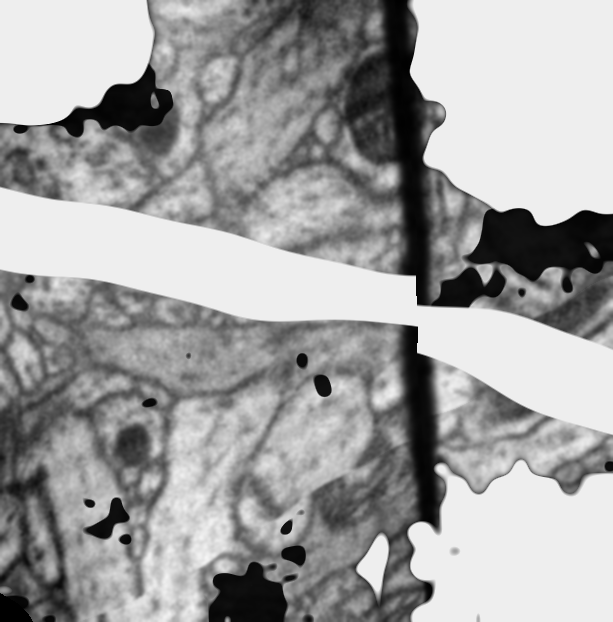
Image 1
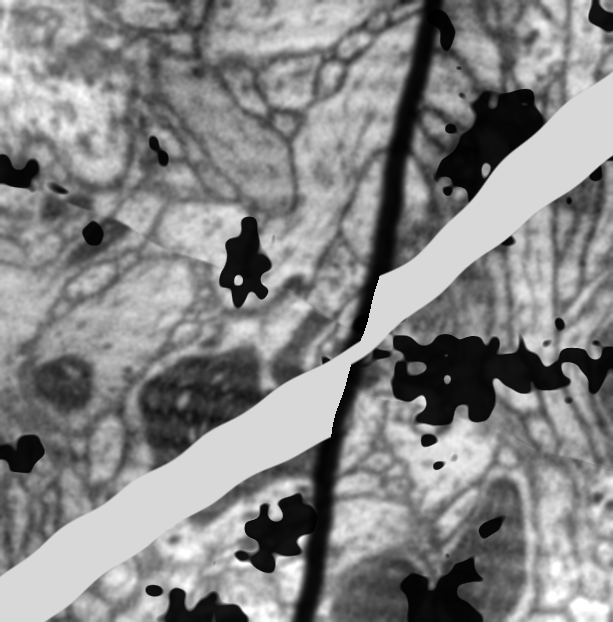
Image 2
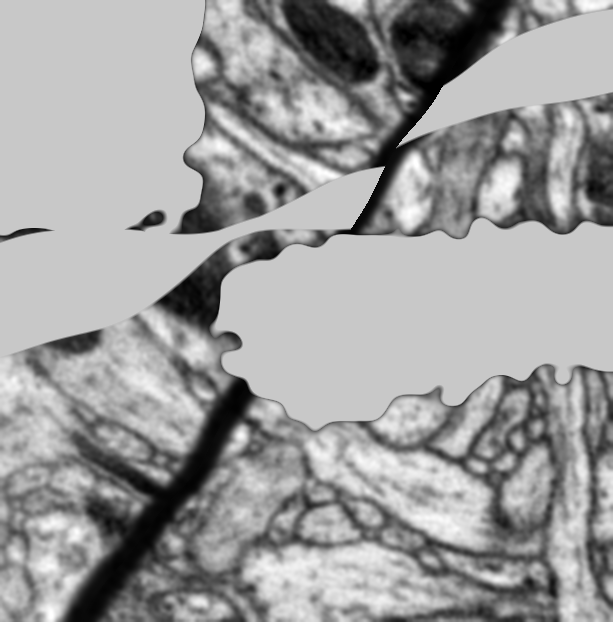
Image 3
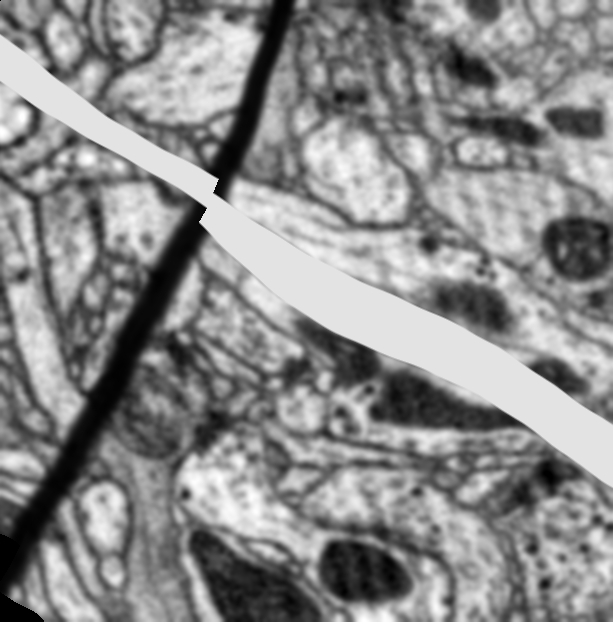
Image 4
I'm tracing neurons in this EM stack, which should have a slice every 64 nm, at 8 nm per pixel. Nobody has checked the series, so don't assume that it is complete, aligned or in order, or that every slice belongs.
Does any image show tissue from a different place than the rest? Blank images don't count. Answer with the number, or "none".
none

